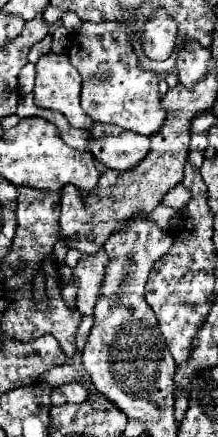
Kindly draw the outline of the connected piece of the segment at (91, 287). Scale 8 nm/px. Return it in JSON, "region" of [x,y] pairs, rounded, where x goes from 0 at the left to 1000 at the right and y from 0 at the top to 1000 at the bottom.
{"region":[[[468,574],[431,584],[376,584],[339,629],[358,634],[358,680],[349,698],[376,721],[422,721],[431,698],[459,680],[459,652],[477,648],[477,625],[495,611],[495,584]]]}

